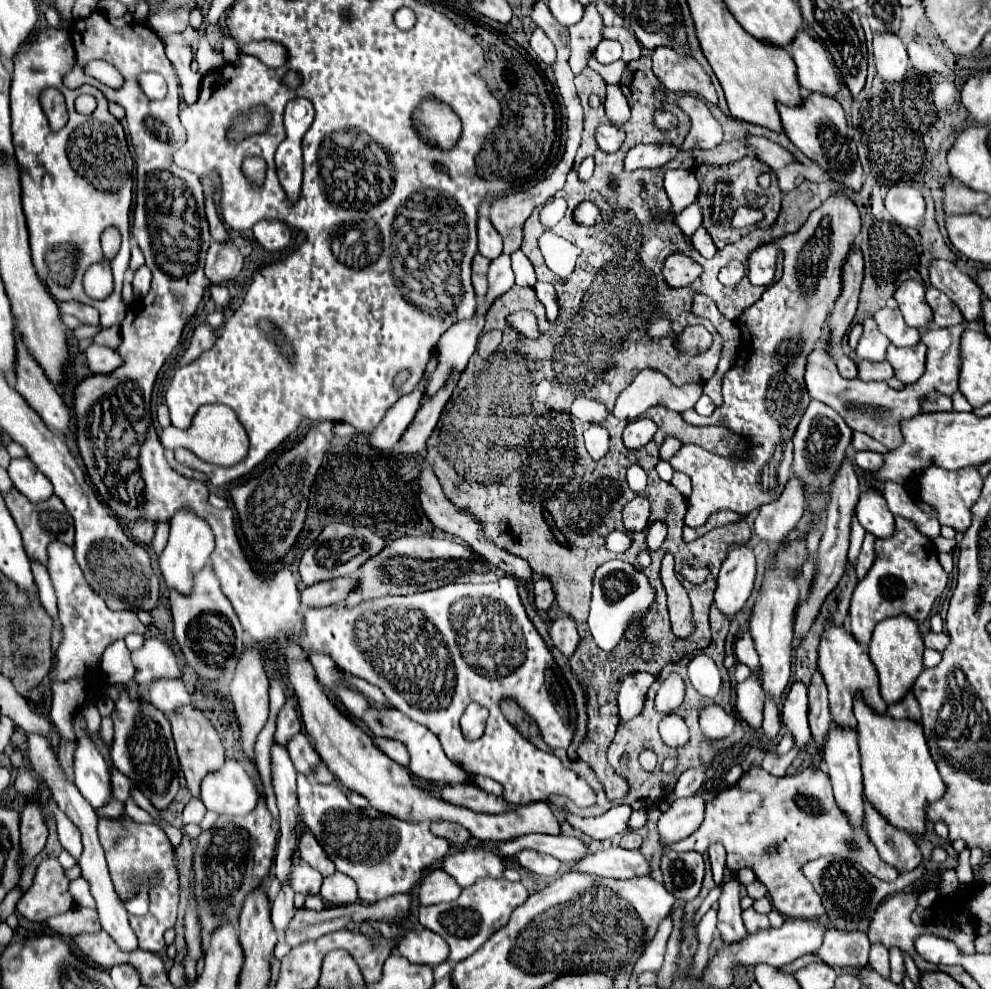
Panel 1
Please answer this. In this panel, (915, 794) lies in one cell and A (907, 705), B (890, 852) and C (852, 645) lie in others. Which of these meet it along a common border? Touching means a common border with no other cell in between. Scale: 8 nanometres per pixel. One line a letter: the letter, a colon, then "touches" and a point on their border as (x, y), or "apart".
A: touches (903, 718)
B: touches (887, 819)
C: touches (867, 704)

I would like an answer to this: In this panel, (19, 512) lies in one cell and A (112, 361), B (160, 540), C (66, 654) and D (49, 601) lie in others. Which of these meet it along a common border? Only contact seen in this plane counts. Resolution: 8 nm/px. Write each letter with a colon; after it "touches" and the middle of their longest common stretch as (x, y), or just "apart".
A: apart
B: apart
C: touches (51, 543)
D: touches (38, 562)

